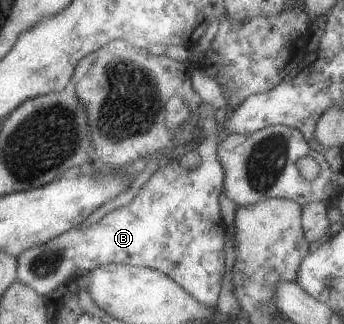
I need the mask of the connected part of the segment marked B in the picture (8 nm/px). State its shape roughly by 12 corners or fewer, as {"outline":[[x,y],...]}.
{"outline":[[216,136],[128,205],[18,257],[47,296],[104,264],[216,308],[228,228]]}

